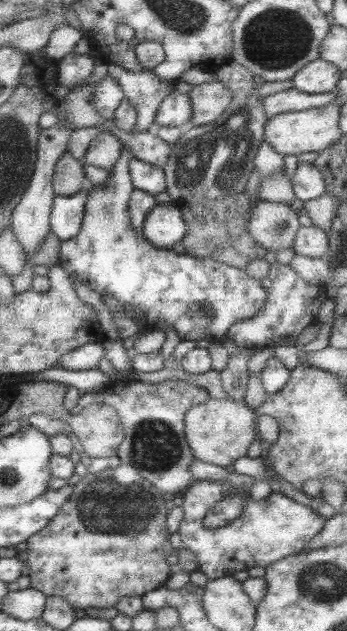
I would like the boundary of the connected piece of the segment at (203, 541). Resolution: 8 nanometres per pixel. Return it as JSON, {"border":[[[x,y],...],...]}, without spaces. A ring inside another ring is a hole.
{"border":[[[192,481],[188,487],[186,487],[185,491],[180,494],[183,501],[181,503],[182,508],[182,518],[179,521],[178,525],[178,533],[179,539],[181,540],[182,548],[187,549],[190,551],[190,553],[194,554],[194,557],[196,558],[196,570],[200,573],[204,574],[208,580],[216,580],[220,577],[227,577],[227,576],[233,576],[235,572],[239,571],[247,571],[251,568],[261,567],[266,568],[269,564],[272,564],[273,562],[279,561],[280,559],[283,559],[284,557],[292,556],[296,553],[299,553],[314,537],[316,534],[320,533],[322,530],[323,525],[323,519],[316,510],[314,510],[311,506],[302,505],[298,502],[295,502],[294,500],[288,498],[285,495],[280,494],[275,488],[269,493],[268,496],[258,500],[253,501],[250,500],[250,496],[248,495],[248,491],[244,492],[244,504],[242,504],[242,512],[240,512],[240,516],[236,517],[236,519],[233,519],[232,521],[229,521],[226,525],[216,527],[216,528],[208,528],[208,526],[205,526],[203,524],[203,517],[208,513],[208,509],[212,507],[212,505],[216,503],[221,502],[227,502],[230,496],[230,483],[222,482],[219,483],[219,481]]]}

